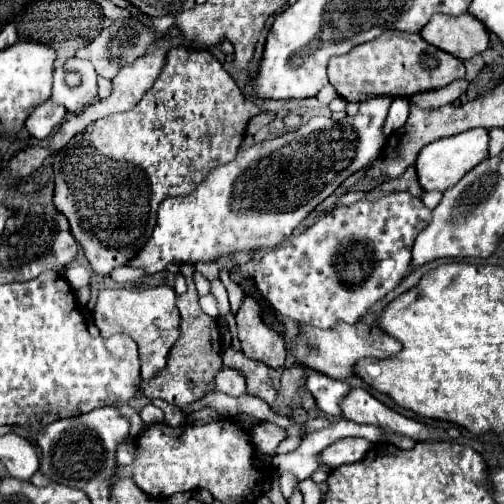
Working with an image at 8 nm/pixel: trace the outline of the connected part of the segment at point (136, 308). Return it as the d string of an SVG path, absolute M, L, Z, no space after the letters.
M170 286L142 288L142 290L100 290L94 306L94 324L102 338L112 334L128 334L140 350L142 378L148 380L166 366L166 356L178 340L180 314L176 308L176 292Z

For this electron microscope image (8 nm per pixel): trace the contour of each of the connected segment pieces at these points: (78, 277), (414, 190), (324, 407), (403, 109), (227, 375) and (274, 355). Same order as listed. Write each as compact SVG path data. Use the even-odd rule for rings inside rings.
M70 266L70 268L66 268L64 278L70 282L70 286L72 286L74 290L78 290L78 288L82 288L84 284L88 284L90 274L92 274L92 272L86 270L86 268L82 268L82 266Z
M406 168L406 172L398 178L392 178L392 180L386 180L384 184L380 184L378 188L374 188L372 192L368 192L368 200L376 200L376 198L382 198L384 194L388 192L410 192L412 196L422 196L422 188L418 184L418 178L416 178L416 168Z
M314 370L309 371L306 388L312 392L316 406L330 416L342 416L340 400L344 400L344 396L348 396L348 390L352 390L350 384L346 384L342 380L334 380L334 378L314 372Z
M394 98L392 100L392 106L390 106L390 112L388 112L388 118L386 118L386 124L384 124L384 134L392 134L396 130L400 130L404 124L406 124L406 118L408 118L408 100L406 98Z
M222 366L216 374L216 390L226 392L230 396L244 396L246 394L246 382L244 376L228 366Z
M244 298L238 314L238 340L242 342L242 352L268 368L282 368L286 362L286 344L280 334L268 328L260 318L260 306L252 298Z

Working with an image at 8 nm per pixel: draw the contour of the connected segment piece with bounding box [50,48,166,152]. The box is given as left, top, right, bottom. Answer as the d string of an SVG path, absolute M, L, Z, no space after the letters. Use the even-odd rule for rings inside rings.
M156 48L154 52L142 56L136 60L136 64L128 64L120 70L120 74L112 80L112 94L106 98L106 100L98 100L94 104L90 104L86 110L78 112L78 114L72 114L62 126L60 130L54 134L52 142L50 142L50 150L56 152L60 150L62 146L68 144L68 140L76 134L76 132L82 132L90 122L94 122L96 118L102 118L106 114L114 114L114 112L124 112L124 110L132 110L132 106L136 106L140 102L140 98L144 96L144 92L148 92L148 88L152 88L152 84L156 82L156 78L160 76L162 68L166 64L166 52L162 48Z

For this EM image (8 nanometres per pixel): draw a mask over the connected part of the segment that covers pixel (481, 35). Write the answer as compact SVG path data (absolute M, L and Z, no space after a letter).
M472 14L456 18L432 16L432 20L420 30L420 36L428 44L460 60L468 60L488 48L488 30Z

